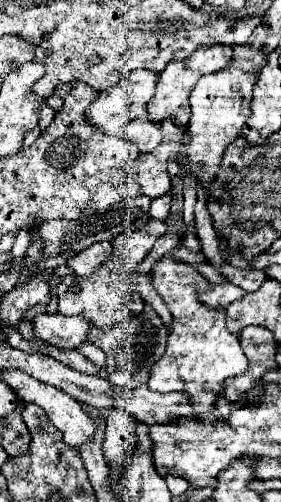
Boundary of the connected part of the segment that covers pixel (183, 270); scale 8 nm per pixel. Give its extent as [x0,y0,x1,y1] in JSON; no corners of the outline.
[147,257,247,405]

